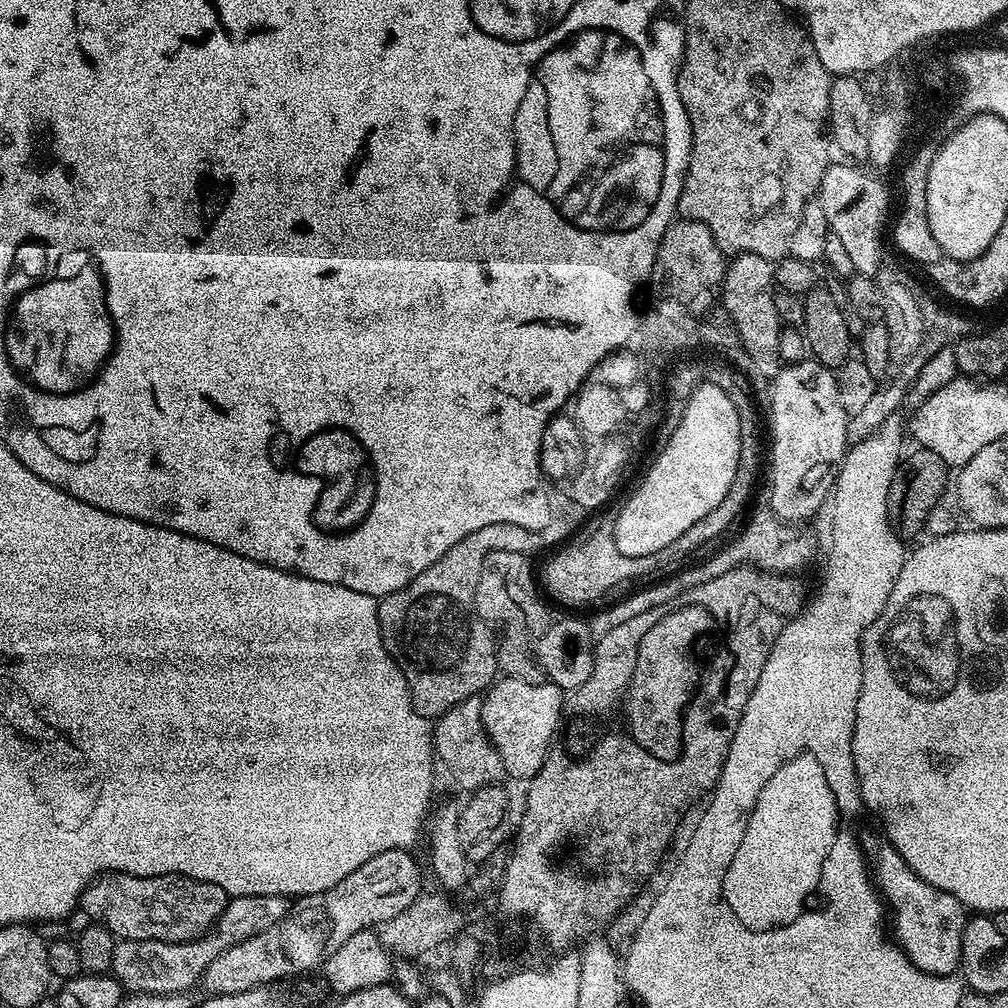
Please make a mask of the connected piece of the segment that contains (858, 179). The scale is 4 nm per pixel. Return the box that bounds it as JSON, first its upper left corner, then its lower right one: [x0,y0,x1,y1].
[818,162,888,277]

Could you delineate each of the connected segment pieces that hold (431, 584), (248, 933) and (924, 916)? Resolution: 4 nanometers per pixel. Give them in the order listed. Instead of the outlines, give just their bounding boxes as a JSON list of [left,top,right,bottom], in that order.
[[376,522,542,718],[111,894,290,994],[859,835,966,976]]

